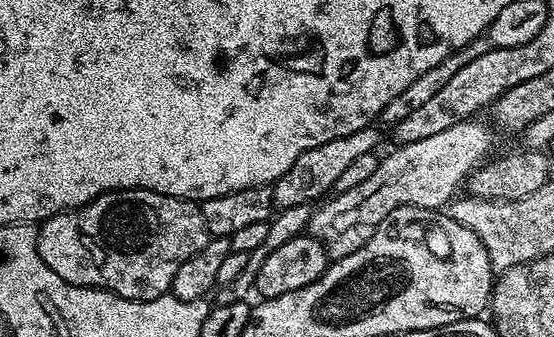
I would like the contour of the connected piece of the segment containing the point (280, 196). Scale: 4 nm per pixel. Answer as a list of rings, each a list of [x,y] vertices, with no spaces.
[[[371,125],[362,130],[357,130],[354,134],[346,137],[333,138],[332,141],[324,142],[314,149],[306,150],[293,162],[292,168],[271,186],[273,201],[277,210],[291,208],[297,205],[313,204],[316,199],[321,200],[327,196],[334,188],[337,178],[356,161],[357,157],[362,157],[365,153],[378,149],[380,143],[380,133],[377,126]]]

